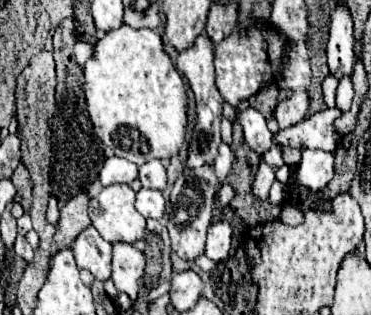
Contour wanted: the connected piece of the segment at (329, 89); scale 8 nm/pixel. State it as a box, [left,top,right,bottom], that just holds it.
[323,75,337,107]

